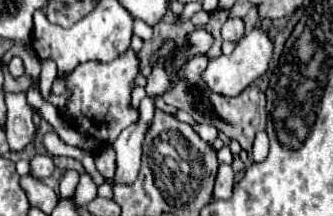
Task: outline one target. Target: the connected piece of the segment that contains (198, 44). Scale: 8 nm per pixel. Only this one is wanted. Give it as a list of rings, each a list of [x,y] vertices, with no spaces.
[[[195,30],[189,34],[189,54],[207,54],[207,50],[211,48],[211,34],[205,30]]]

